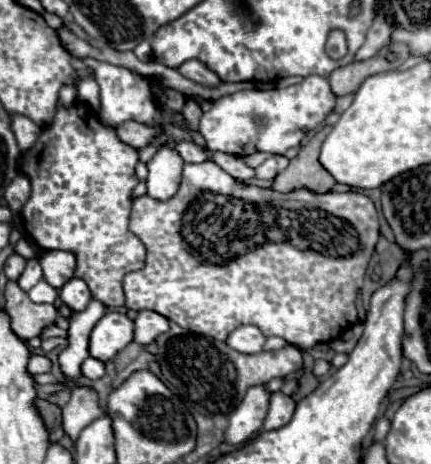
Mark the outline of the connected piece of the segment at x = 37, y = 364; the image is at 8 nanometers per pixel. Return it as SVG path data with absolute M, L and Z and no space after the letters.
M35 354L35 356L31 356L27 370L29 370L29 374L33 374L33 376L37 376L37 374L45 374L45 372L51 370L51 362L49 362L45 356Z

